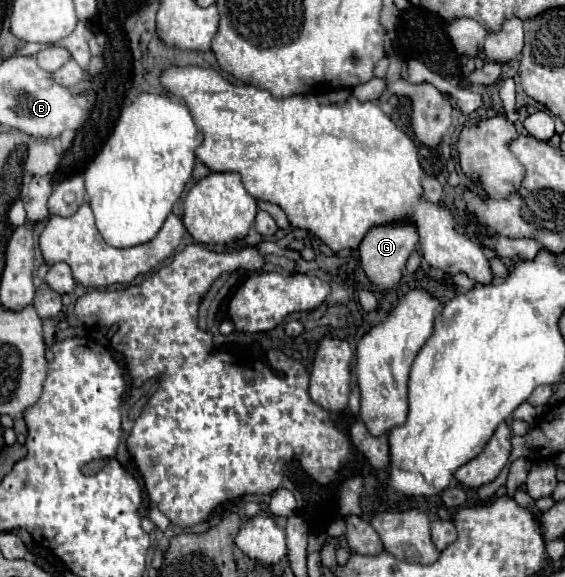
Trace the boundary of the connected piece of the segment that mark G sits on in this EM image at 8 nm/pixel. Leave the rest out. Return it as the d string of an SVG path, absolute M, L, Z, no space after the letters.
M394 223L388 227L374 227L368 231L368 235L362 239L358 253L360 253L360 265L372 285L376 285L382 291L390 291L402 277L402 269L410 257L410 253L418 245L418 233L414 225L410 223Z

